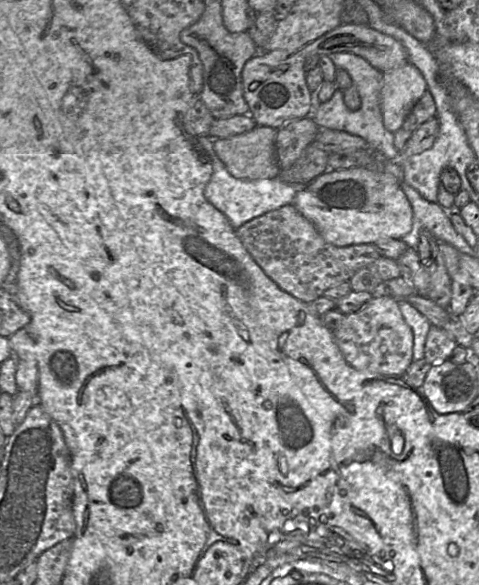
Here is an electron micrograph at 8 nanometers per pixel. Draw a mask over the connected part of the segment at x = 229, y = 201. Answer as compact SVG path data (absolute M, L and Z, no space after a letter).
M198 136L198 140L209 157L213 174L205 187L206 199L230 221L236 230L250 220L284 205L293 204L299 191L307 185L293 185L283 181L279 176L260 180L244 180L232 176L215 152L210 136Z

